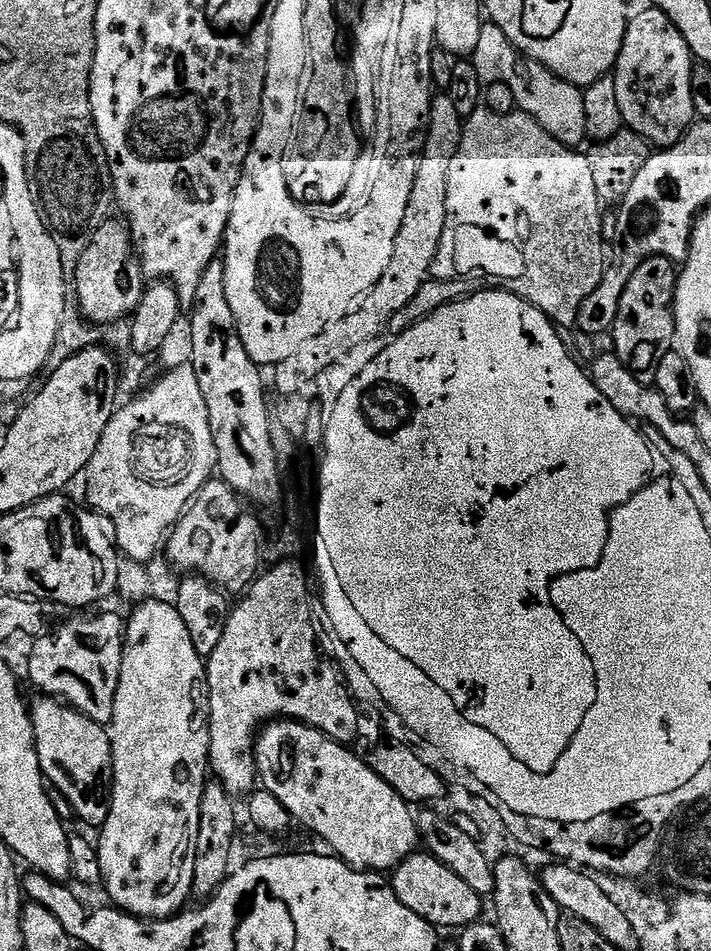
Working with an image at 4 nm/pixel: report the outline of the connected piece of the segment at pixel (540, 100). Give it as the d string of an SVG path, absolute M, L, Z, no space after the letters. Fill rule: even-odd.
M484 23L482 34L478 34L478 46L470 61L477 70L481 85L502 82L510 86L517 109L535 118L538 126L542 126L542 130L546 130L546 134L553 136L558 143L567 148L579 149L580 143L585 142L587 130L583 91L575 84L559 80L537 60L530 60L523 52L519 52L506 38L506 34L502 34L497 24Z

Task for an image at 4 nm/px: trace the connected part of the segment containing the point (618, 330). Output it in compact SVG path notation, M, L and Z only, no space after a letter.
M655 256L643 260L636 266L634 274L630 274L630 282L626 282L626 290L622 290L622 298L618 302L618 314L612 323L610 341L611 351L628 369L639 374L643 384L652 386L656 383L654 369L666 353L673 351L676 343L676 281L678 268L673 261Z

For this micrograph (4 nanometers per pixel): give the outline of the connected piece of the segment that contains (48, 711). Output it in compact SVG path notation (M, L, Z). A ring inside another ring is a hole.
M41 695L39 699L31 701L30 715L44 779L68 799L69 806L76 811L82 823L99 830L108 817L112 779L112 737L109 729L53 697Z

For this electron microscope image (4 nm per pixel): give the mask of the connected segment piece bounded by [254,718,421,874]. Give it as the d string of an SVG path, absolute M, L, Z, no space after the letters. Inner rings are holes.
M277 718L259 729L254 753L256 774L262 788L278 798L297 825L305 824L310 831L317 832L332 847L329 849L351 868L388 874L417 851L421 838L408 801L378 778L378 774L366 766L364 757L351 747L330 739L308 724L301 724L299 720Z

